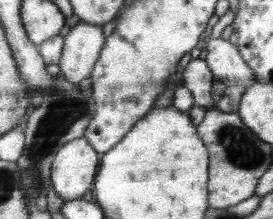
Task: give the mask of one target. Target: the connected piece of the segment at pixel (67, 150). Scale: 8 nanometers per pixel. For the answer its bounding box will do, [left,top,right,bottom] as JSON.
[52,138,103,200]

